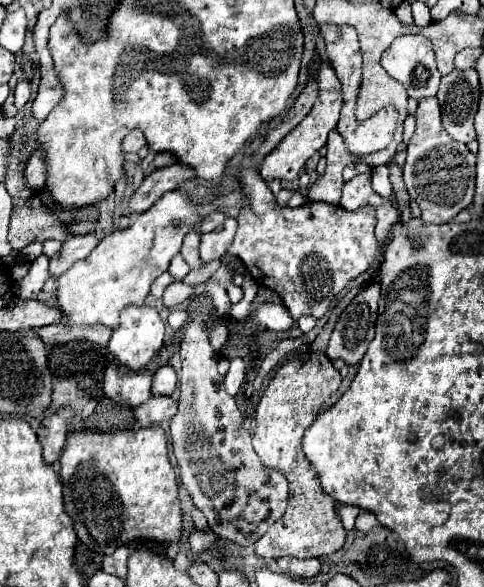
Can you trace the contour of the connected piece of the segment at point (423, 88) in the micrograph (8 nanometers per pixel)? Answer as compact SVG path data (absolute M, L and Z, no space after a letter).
M399 35L399 37L391 43L391 47L383 53L381 65L383 65L383 69L385 69L393 79L397 79L397 81L407 89L409 97L423 99L423 97L433 97L433 95L437 95L441 75L439 75L439 71L437 71L437 67L435 67L435 57L433 57L431 41L425 39L423 35Z

